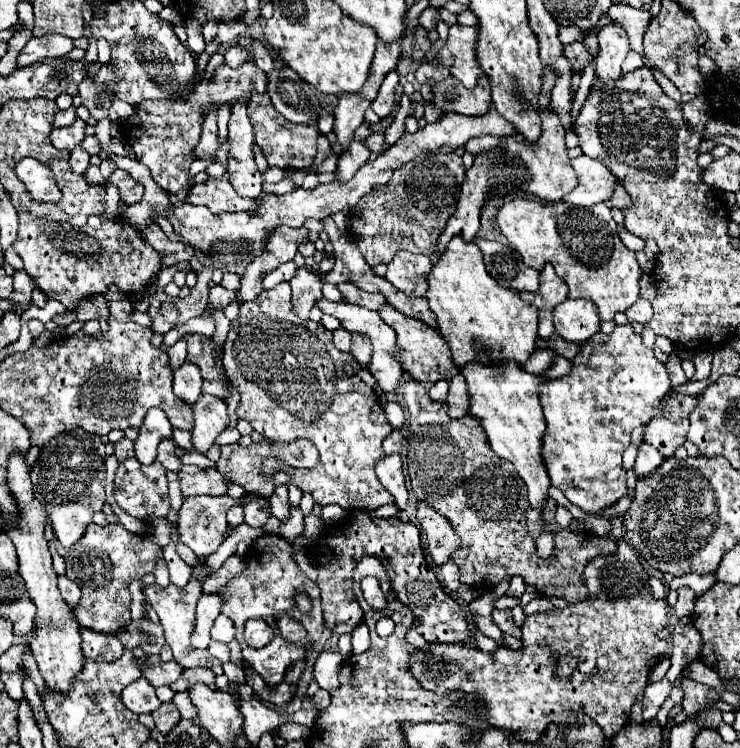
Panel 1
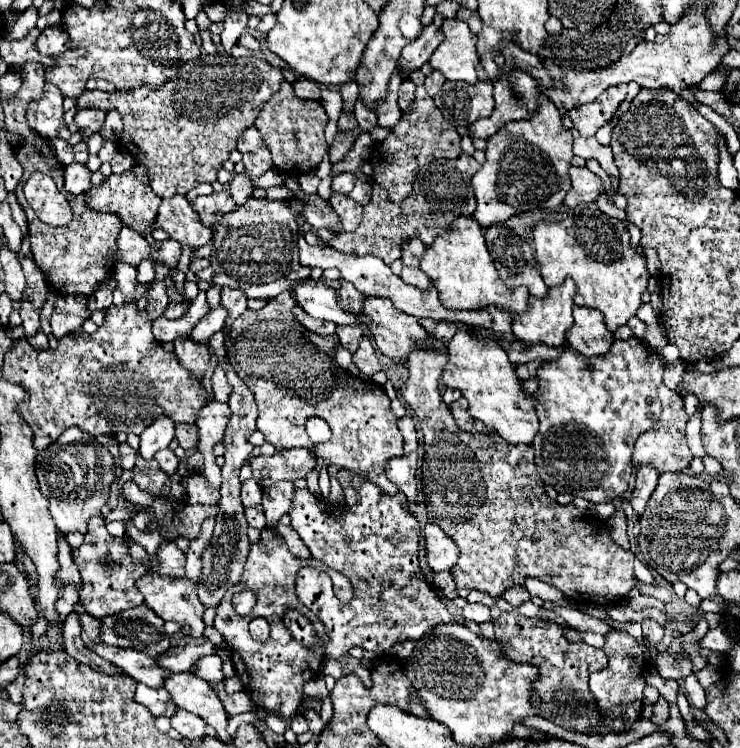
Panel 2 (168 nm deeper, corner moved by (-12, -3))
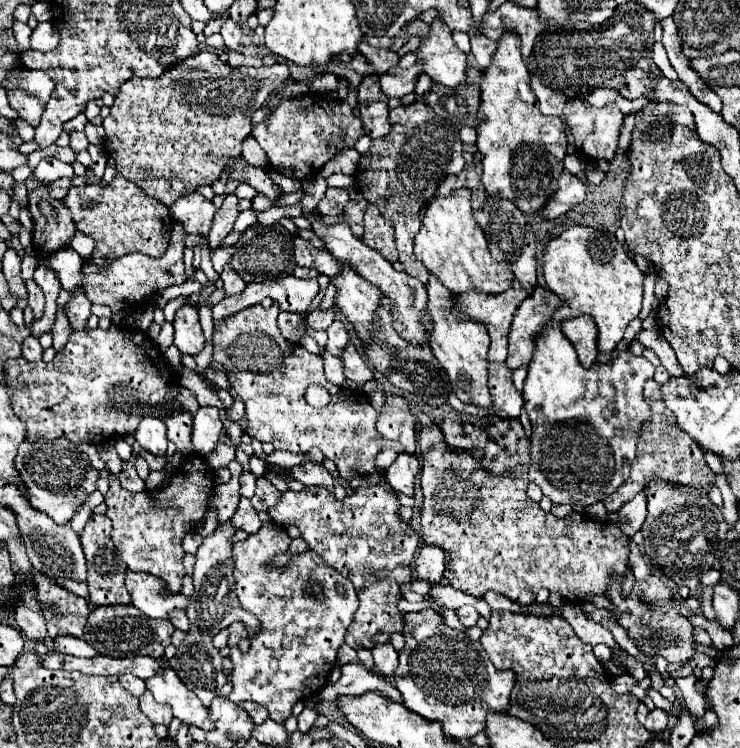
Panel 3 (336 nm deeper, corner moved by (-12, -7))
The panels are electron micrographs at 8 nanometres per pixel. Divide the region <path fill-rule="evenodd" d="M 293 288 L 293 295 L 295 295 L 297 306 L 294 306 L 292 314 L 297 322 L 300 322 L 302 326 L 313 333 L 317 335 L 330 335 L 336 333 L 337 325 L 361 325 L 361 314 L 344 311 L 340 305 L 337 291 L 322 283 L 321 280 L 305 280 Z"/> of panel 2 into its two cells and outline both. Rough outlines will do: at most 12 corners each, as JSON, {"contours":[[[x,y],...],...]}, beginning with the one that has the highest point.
{"contours":[[[322,281],[293,287],[297,306],[337,325],[361,325],[344,311],[337,291]],[[300,306],[292,314],[317,335],[336,333],[336,323],[313,318]]]}

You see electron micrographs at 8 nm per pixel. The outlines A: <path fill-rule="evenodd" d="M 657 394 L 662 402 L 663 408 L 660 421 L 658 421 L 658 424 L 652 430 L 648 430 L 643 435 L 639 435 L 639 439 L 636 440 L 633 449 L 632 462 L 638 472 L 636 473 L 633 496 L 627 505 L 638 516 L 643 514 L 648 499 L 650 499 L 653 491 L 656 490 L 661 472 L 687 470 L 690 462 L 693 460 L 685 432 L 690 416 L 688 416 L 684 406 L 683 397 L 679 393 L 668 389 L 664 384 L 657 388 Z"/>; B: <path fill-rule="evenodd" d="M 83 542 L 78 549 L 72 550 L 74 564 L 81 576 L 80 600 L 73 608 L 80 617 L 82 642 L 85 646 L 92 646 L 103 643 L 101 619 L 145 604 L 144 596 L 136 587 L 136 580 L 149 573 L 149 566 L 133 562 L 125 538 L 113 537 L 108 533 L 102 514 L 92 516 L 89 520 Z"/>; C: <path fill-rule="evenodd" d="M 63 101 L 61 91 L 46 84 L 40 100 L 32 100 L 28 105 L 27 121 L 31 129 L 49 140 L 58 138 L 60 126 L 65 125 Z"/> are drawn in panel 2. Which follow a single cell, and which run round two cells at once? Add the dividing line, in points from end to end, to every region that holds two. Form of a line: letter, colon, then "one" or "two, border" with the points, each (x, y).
A: two, border (637, 468), (640, 464), (647, 462), (661, 471)
B: two, border (78, 603), (92, 616), (100, 620)
C: one

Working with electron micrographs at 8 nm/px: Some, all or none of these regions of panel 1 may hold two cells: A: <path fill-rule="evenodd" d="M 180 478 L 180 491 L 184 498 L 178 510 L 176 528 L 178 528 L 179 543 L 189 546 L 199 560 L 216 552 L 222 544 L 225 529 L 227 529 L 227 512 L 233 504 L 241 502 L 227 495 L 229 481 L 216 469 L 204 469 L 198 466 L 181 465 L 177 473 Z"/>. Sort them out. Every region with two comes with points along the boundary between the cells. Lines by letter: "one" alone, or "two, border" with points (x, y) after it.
A: two, border (226, 495), (199, 494), (184, 498)

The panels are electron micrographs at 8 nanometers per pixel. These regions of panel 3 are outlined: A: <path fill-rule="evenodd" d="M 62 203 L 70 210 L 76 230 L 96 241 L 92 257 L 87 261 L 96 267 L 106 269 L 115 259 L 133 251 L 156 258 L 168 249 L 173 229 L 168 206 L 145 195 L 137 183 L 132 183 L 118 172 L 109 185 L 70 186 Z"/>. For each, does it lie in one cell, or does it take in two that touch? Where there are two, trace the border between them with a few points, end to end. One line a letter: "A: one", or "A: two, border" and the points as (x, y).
A: one

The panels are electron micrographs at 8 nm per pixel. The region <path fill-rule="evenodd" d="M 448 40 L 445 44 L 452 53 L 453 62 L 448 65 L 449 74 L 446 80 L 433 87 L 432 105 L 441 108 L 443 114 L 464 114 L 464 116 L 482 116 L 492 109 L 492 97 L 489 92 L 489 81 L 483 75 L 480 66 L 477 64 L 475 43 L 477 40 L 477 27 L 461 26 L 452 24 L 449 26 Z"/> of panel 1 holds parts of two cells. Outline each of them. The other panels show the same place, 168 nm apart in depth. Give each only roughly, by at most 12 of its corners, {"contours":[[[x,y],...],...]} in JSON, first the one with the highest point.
{"contours":[[[452,24],[445,44],[449,74],[466,88],[483,76],[477,64],[477,27]],[[448,76],[433,87],[443,114],[482,116],[492,109],[487,76],[466,88]]]}

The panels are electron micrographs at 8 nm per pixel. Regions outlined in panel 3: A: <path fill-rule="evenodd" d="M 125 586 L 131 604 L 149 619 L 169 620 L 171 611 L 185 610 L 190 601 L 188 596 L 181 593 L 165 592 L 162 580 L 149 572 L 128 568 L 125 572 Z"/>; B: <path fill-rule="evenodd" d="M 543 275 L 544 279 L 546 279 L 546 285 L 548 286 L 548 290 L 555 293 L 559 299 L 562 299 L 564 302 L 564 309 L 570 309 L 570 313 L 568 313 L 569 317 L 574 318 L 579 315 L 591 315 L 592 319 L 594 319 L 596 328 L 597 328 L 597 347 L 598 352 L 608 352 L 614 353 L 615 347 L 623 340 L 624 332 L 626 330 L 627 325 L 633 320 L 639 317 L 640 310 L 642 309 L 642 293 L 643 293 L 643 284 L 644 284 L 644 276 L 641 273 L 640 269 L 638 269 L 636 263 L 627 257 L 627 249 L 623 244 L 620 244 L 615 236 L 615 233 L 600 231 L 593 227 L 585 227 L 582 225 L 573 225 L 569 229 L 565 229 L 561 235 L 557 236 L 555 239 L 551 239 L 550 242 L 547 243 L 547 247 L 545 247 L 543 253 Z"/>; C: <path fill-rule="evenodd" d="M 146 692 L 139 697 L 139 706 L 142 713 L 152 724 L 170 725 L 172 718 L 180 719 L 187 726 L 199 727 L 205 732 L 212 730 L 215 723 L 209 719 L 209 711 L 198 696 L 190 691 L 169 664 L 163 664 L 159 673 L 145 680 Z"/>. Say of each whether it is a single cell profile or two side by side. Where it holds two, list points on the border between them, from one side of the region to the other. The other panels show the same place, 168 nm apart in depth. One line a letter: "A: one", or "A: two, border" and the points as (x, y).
A: one
B: one
C: two, border (147, 690), (155, 700), (167, 704), (171, 708), (173, 716)

